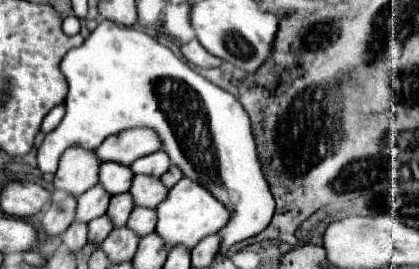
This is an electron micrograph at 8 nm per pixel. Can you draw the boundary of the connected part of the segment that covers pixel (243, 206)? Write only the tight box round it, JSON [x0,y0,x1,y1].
[38,20,274,250]

